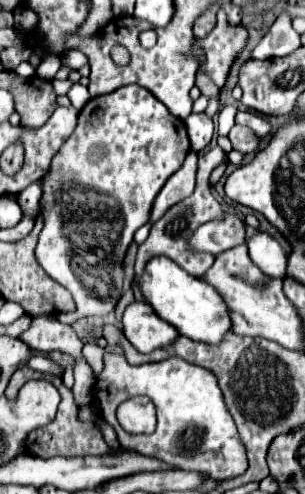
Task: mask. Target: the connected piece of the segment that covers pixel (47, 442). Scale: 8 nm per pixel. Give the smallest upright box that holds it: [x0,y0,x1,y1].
[26,386,108,458]

